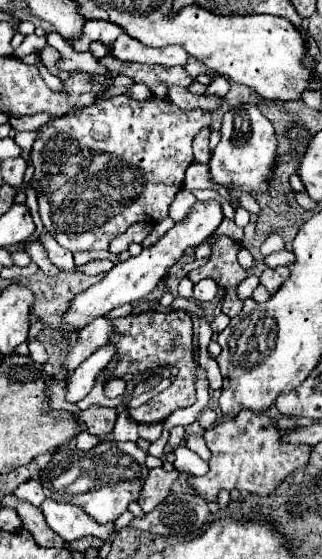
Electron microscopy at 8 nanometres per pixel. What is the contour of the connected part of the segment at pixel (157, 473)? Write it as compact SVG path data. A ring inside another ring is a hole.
M164 468L150 470L146 484L142 488L142 494L138 498L138 504L142 506L142 510L152 512L170 494L170 488L176 478L178 478L176 470L172 470L172 472L166 472Z

